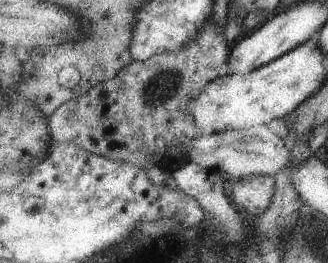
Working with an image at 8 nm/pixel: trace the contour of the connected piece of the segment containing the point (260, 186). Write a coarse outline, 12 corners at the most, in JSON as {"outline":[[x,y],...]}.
{"outline":[[260,174],[235,184],[232,198],[255,216],[275,202],[277,177]]}

